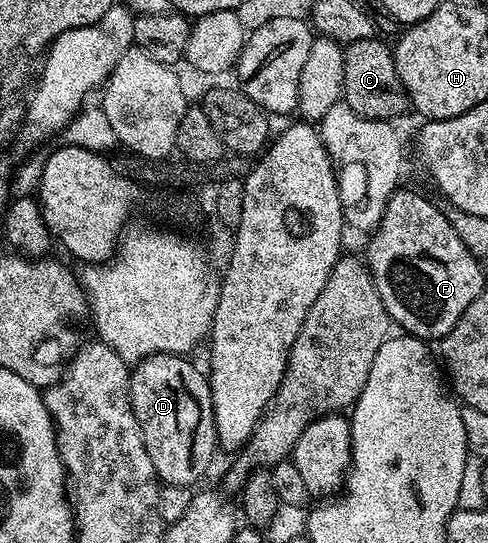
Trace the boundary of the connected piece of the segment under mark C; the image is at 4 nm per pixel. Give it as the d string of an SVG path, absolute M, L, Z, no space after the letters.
M380 37L360 39L345 47L343 85L343 102L364 119L397 121L405 110L410 110L409 95L399 81L399 73L395 69L393 47L385 44Z

